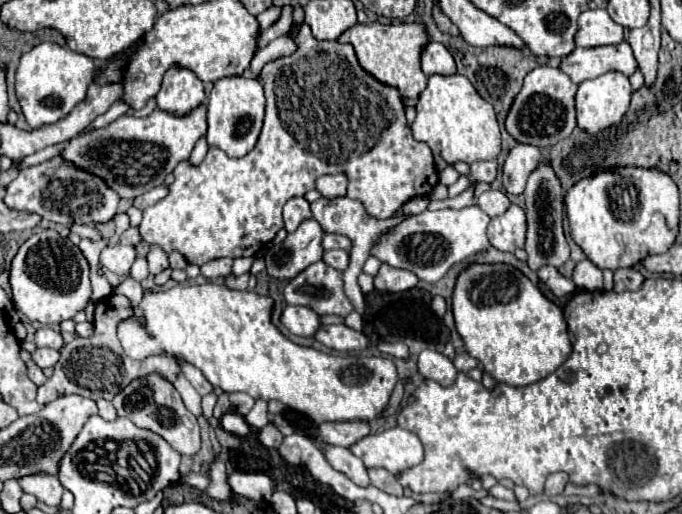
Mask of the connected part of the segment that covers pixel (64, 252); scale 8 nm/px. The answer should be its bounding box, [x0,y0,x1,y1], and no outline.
[9,230,91,324]

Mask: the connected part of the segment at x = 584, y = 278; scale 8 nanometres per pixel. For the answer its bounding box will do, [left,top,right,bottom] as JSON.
[573,260,603,290]

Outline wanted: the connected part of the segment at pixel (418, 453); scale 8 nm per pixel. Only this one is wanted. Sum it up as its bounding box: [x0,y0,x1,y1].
[349,426,423,474]

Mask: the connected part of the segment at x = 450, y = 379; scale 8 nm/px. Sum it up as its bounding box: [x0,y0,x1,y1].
[417,350,457,386]

